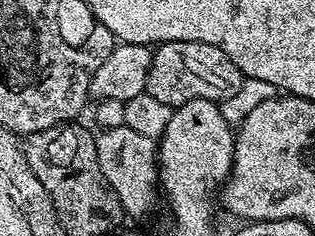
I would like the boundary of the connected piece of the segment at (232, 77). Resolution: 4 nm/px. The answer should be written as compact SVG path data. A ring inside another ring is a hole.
M163 41L153 49L151 71L147 75L145 92L159 103L180 107L192 101L226 101L239 91L243 74L219 47L202 41Z

